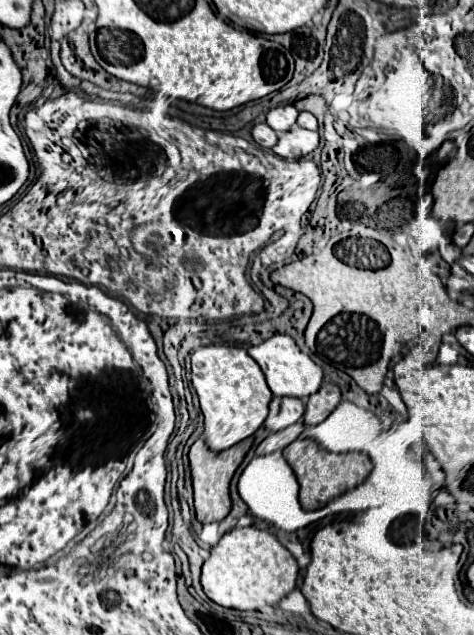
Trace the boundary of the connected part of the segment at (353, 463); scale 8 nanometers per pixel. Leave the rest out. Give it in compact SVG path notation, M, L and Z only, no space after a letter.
M297 439L293 445L285 447L283 457L293 467L297 481L301 485L299 501L301 507L307 511L315 511L325 507L331 499L355 489L363 479L371 473L373 463L365 453L329 453L323 447L319 447L313 439Z

